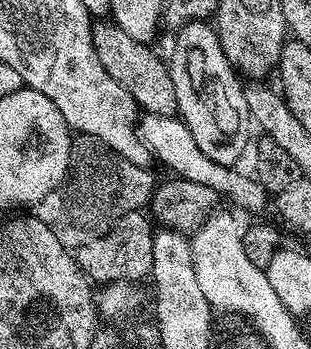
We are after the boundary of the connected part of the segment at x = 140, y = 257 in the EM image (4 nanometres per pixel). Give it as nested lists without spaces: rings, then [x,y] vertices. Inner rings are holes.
[[[132,211],[124,215],[105,235],[87,241],[87,245],[76,248],[77,264],[97,285],[134,281],[133,279],[141,279],[144,275],[146,278],[153,269],[154,234],[155,227],[150,216],[141,211]]]

